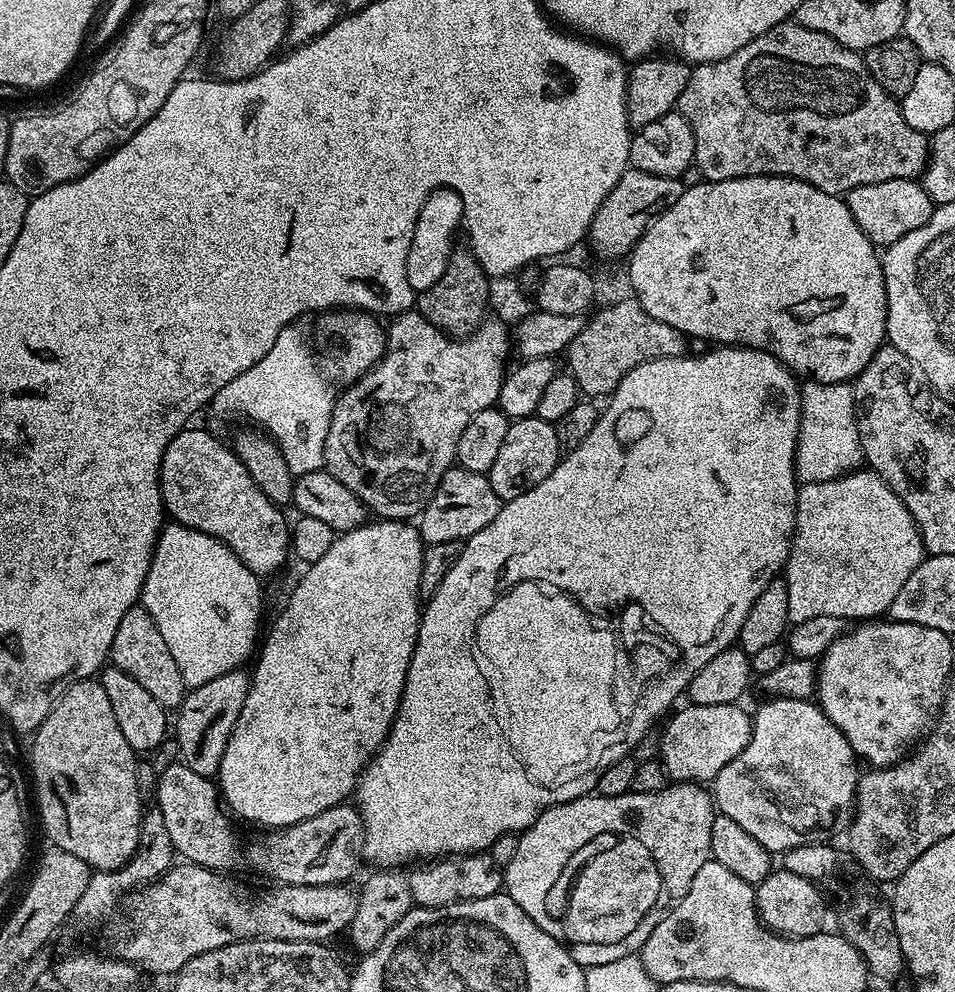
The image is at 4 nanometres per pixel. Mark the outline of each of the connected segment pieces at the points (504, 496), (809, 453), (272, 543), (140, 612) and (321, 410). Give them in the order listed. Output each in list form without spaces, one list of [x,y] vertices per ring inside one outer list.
[[[524,416],[509,423],[506,438],[494,458],[494,466],[490,466],[486,475],[490,486],[494,486],[494,494],[498,494],[501,501],[513,500],[518,498],[518,494],[526,494],[526,490],[534,490],[542,478],[550,478],[561,458],[562,449],[555,424],[537,416]]]
[[[805,381],[801,385],[799,441],[795,456],[797,481],[803,484],[830,481],[855,471],[862,463],[853,387],[846,382]]]
[[[189,426],[172,439],[170,446],[166,446],[166,454],[162,454],[160,463],[160,493],[165,513],[175,523],[218,538],[255,576],[267,578],[283,566],[284,559],[289,559],[290,524],[280,513],[283,512],[281,505],[262,494],[235,451],[206,429]]]
[[[143,606],[131,608],[126,610],[126,614],[122,614],[122,622],[118,622],[118,634],[114,634],[110,664],[111,667],[130,674],[130,678],[134,678],[134,682],[139,682],[153,696],[154,702],[158,702],[165,710],[179,709],[180,703],[184,701],[186,685],[182,678],[182,670],[178,670],[178,662],[174,662],[174,654],[170,654],[170,646],[166,646],[166,638],[158,634],[158,626],[154,626],[154,618],[150,618],[150,614]]]
[[[296,326],[284,328],[266,358],[254,362],[254,366],[250,366],[246,374],[238,374],[234,382],[226,382],[226,386],[222,386],[222,390],[218,390],[218,394],[212,399],[211,407],[220,412],[237,412],[238,415],[253,420],[257,429],[266,430],[275,440],[286,458],[286,466],[290,466],[293,474],[301,476],[307,472],[319,472],[324,468],[326,434],[330,434],[334,392],[328,389],[328,380],[320,373],[320,368],[312,357],[311,346],[298,329]]]

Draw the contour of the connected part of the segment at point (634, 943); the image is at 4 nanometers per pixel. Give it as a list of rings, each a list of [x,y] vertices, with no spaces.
[[[670,782],[660,792],[637,792],[635,790],[617,796],[602,796],[589,794],[579,796],[570,802],[556,804],[553,808],[547,808],[529,828],[519,833],[518,854],[510,858],[510,862],[503,869],[504,888],[546,934],[554,937],[559,944],[567,948],[570,958],[578,962],[580,967],[588,969],[594,966],[602,966],[606,962],[614,962],[620,958],[626,958],[639,953],[640,947],[650,938],[650,930],[662,922],[662,918],[673,908],[677,902],[690,890],[690,882],[694,882],[694,874],[702,870],[702,866],[710,859],[710,826],[714,815],[714,801],[707,787],[696,782]]]

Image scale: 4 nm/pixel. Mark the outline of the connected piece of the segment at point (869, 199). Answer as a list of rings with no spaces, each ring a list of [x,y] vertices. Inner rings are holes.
[[[890,178],[890,182],[874,182],[870,186],[851,188],[846,193],[848,209],[854,214],[854,222],[862,226],[864,233],[877,246],[887,246],[898,242],[910,230],[918,230],[918,226],[926,226],[932,216],[933,200],[928,195],[923,183],[913,178]]]

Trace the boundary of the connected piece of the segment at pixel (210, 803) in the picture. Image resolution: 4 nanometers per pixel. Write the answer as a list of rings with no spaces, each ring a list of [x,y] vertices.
[[[183,762],[166,766],[156,778],[155,807],[166,818],[166,830],[170,830],[170,842],[185,861],[197,864],[199,868],[225,870],[240,860],[240,840],[234,829],[228,825],[230,816],[222,807],[218,788],[209,777],[194,774]]]

